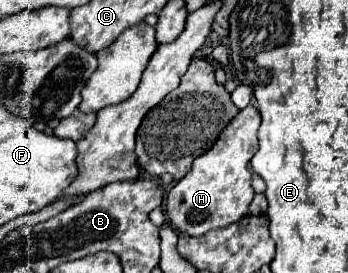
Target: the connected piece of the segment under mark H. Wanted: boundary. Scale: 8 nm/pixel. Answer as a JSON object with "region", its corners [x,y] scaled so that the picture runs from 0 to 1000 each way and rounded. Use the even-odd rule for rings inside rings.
{"region":[[[730,385],[690,399],[690,414],[632,487],[609,546],[557,590],[552,619],[489,692],[477,722],[477,795],[489,832],[500,832],[511,853],[575,868],[609,839],[655,832],[713,788],[713,758],[730,722],[713,597],[741,553],[741,465],[741,399]]]}

